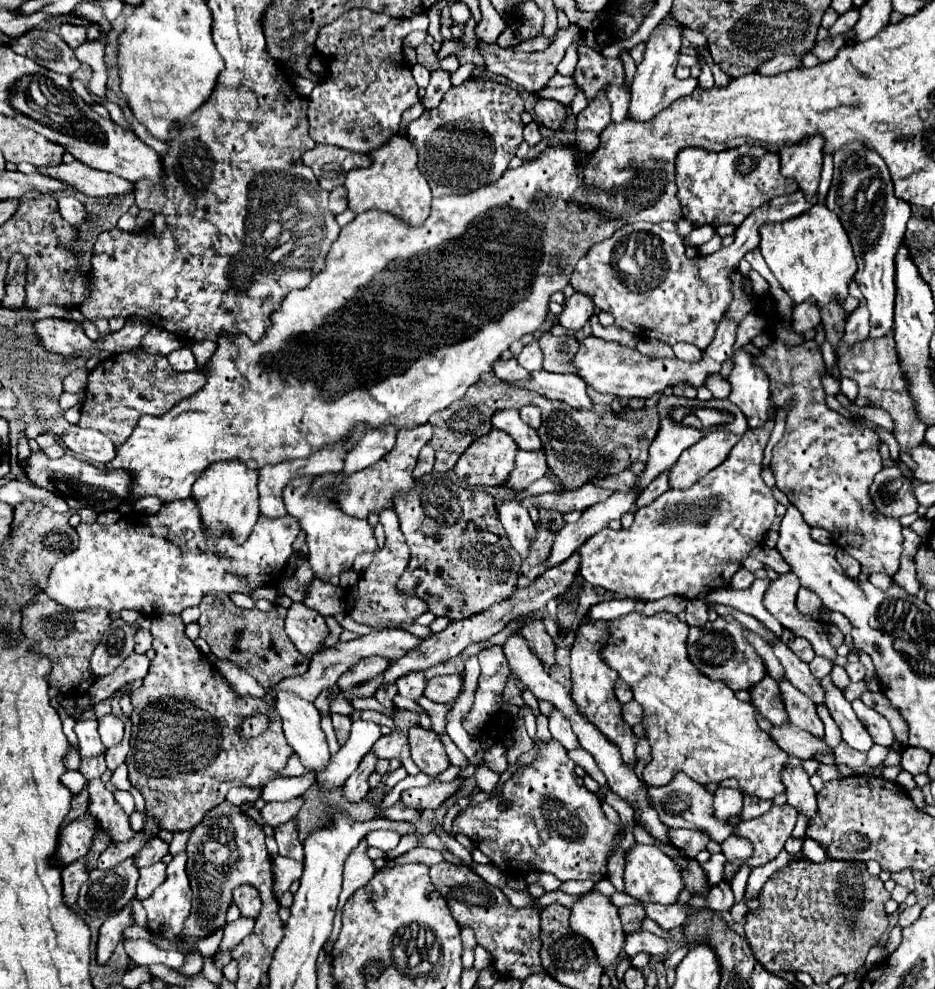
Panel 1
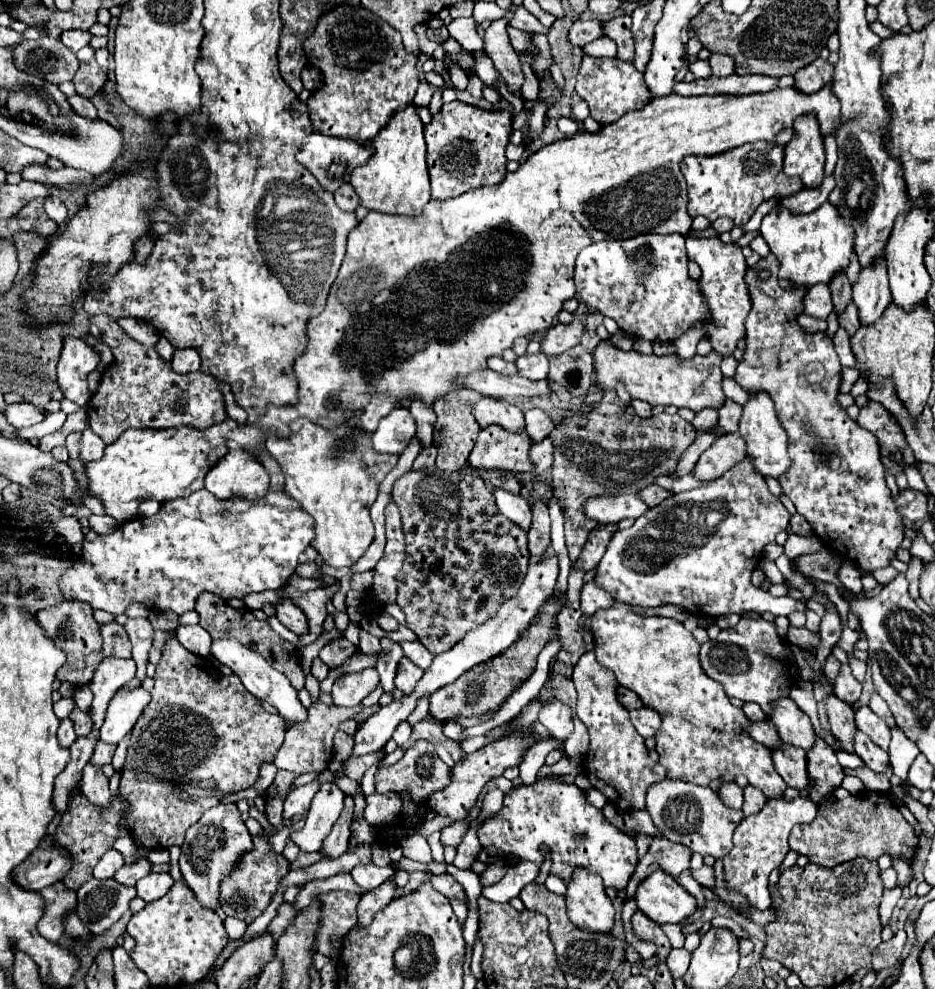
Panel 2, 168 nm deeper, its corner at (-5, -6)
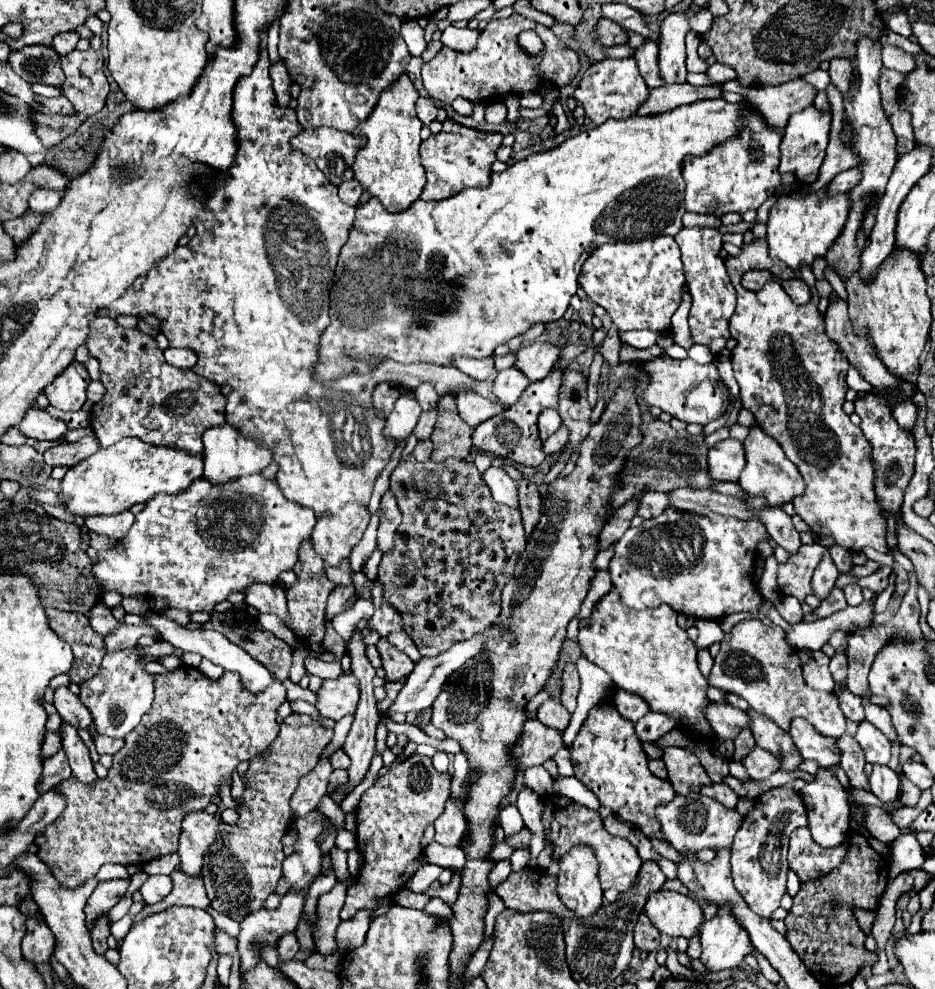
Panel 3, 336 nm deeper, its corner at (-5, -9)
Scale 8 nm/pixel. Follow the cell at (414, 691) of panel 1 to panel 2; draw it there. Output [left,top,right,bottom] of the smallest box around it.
[395,657,423,693]

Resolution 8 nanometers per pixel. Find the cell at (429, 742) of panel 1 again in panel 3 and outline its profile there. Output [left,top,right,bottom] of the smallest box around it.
[341,754,451,920]

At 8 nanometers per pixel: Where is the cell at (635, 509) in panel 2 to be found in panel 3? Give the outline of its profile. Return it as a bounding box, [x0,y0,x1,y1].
[637,492,669,518]

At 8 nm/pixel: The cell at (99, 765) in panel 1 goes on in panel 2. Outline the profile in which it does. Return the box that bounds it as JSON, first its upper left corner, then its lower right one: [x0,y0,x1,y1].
[91,741,115,767]

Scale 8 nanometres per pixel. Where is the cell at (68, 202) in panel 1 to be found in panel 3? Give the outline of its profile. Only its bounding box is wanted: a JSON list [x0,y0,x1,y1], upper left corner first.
[29,190,61,214]

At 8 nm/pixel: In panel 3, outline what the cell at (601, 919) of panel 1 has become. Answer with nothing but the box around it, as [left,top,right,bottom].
[557,848,603,918]

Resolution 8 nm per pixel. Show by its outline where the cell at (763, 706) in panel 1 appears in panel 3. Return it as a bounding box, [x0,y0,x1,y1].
[789,718,839,766]

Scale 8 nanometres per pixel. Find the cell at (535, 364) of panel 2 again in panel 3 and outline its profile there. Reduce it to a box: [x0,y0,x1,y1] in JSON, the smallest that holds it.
[495,368,529,406]

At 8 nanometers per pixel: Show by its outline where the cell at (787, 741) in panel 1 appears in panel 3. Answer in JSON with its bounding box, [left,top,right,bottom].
[705,704,751,740]

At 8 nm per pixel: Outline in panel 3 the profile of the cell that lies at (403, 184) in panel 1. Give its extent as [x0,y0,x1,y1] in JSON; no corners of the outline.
[353,76,427,212]

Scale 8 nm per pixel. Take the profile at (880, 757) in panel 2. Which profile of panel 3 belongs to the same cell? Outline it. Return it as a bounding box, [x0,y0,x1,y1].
[869,764,899,804]

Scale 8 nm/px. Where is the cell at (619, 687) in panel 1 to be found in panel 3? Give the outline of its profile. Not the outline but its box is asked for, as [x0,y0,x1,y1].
[613,690,649,722]

